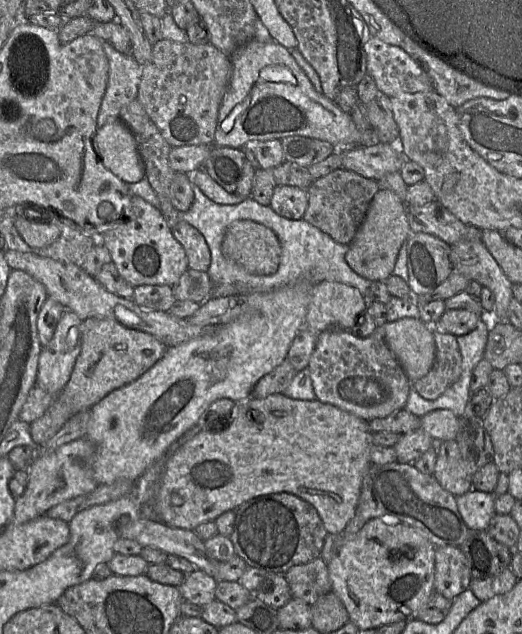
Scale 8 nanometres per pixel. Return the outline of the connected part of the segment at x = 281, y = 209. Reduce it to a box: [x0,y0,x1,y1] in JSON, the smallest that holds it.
[270,185,308,220]

